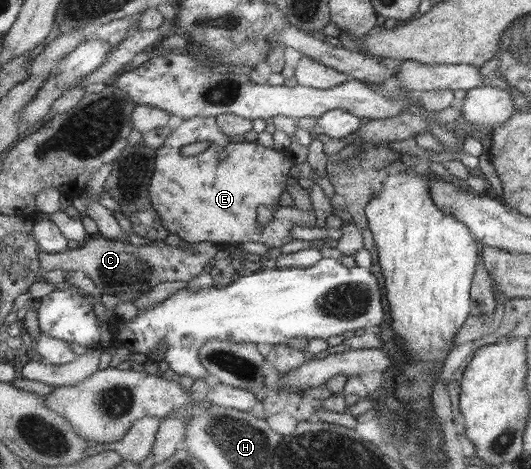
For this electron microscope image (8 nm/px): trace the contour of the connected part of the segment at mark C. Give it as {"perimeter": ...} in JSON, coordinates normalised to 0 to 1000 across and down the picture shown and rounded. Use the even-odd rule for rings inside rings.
{"perimeter":[[[177,503],[156,527],[130,531],[117,539],[73,539],[77,571],[89,578],[156,578],[190,616],[205,618],[224,635],[224,644],[247,642],[271,629],[296,606],[309,601],[354,601],[392,574],[392,559],[412,527],[401,516],[367,516],[363,527],[337,531],[311,522],[250,525],[237,510],[202,510]],[[367,537],[371,539],[365,539]]]}

